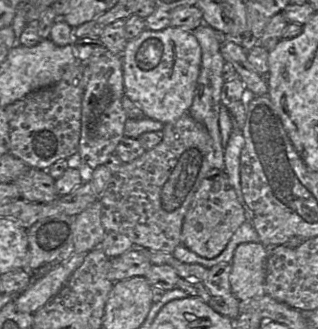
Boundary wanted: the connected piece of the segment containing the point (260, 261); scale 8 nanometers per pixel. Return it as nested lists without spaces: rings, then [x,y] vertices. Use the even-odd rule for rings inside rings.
[[[260,242],[241,243],[231,262],[230,286],[239,300],[261,297],[265,292],[266,246]]]

